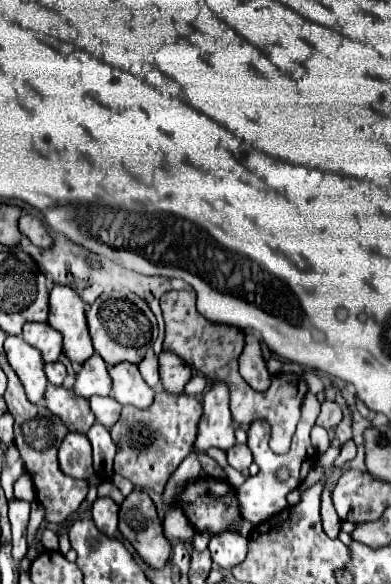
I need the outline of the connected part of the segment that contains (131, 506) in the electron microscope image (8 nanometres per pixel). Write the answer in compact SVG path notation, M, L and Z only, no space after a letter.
M135 490L125 498L119 512L119 532L151 568L163 568L171 558L171 542L163 534L155 504L147 492Z

